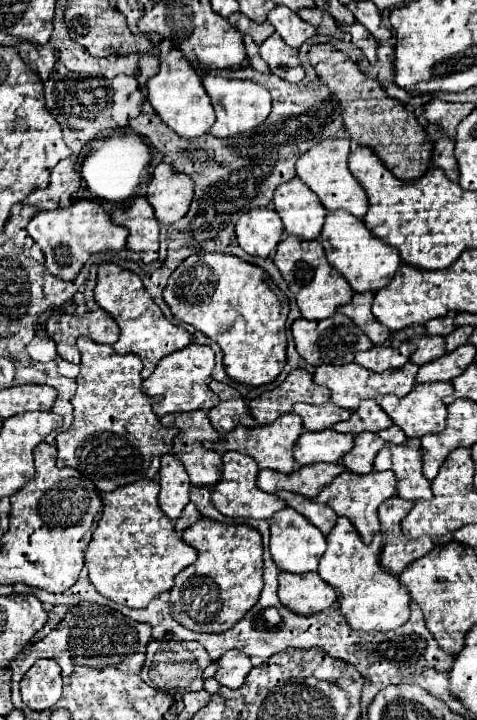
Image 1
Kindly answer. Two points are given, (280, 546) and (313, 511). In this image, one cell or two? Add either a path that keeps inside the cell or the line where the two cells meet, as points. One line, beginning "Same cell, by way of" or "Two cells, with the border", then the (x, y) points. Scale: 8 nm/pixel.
Two cells, with the border (287, 507), (291, 507), (299, 512), (299, 514), (305, 516), (326, 537)

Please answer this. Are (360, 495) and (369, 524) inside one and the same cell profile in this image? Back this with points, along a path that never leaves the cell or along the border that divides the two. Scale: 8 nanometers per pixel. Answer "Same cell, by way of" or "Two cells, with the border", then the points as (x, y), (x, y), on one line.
Same cell, by way of (363, 522)

